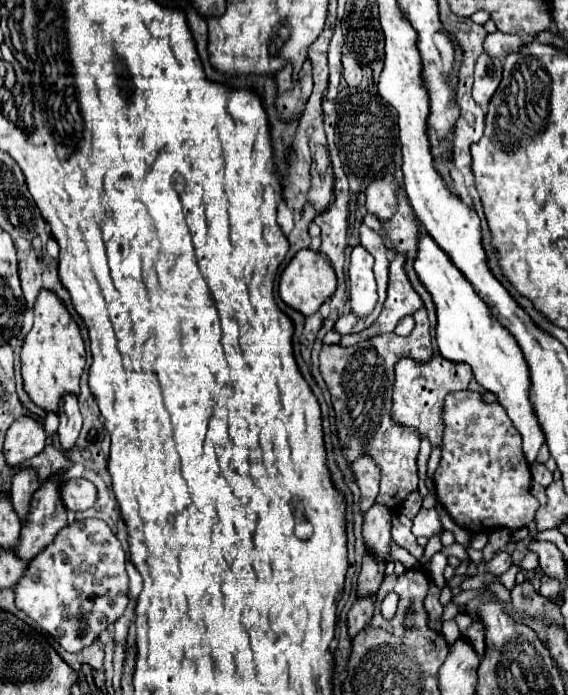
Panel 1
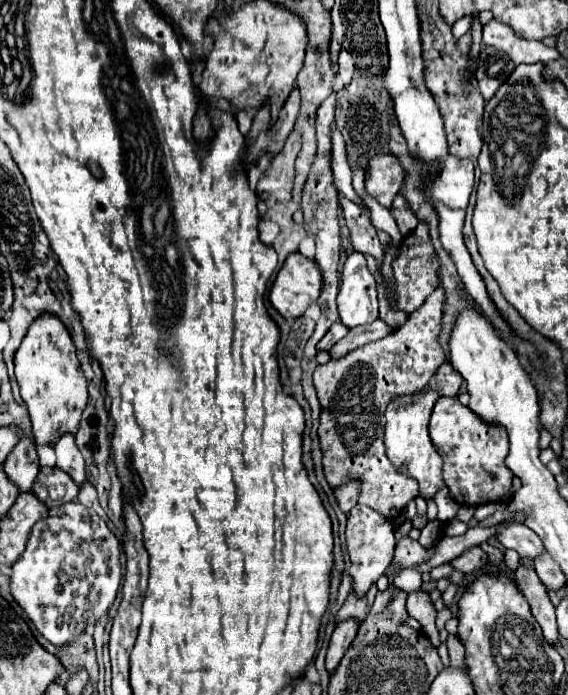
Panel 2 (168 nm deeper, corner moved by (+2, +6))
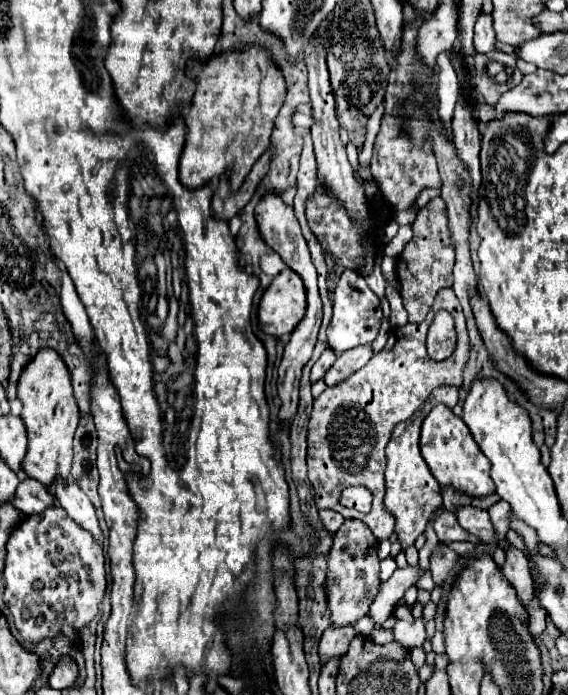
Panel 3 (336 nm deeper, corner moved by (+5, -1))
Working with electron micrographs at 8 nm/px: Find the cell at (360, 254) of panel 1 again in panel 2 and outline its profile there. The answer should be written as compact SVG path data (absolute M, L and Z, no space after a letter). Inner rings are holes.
M361 252L349 254L343 266L337 306L341 322L349 328L369 324L379 316L377 282Z

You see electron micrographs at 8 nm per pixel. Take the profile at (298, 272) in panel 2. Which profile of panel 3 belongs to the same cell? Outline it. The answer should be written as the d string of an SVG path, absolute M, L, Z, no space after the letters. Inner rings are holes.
M284 269L258 303L258 323L266 335L284 337L294 331L306 311L306 289L292 269Z

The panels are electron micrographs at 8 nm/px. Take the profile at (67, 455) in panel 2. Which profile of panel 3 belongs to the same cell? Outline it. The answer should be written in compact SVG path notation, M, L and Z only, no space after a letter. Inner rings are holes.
M58 479L56 487L54 487L54 495L58 497L58 501L60 501L62 509L68 513L68 517L72 517L76 523L80 523L80 527L84 527L88 533L92 533L92 537L98 543L104 541L102 529L100 529L96 513L94 513L94 507L76 483L64 485L64 481Z

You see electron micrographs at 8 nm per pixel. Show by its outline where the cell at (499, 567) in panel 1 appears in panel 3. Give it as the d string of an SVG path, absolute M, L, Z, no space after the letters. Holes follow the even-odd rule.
M436 545L432 555L430 555L430 573L432 573L432 579L436 585L440 585L448 573L456 567L456 559L458 555L448 549L448 547L442 547L442 545Z

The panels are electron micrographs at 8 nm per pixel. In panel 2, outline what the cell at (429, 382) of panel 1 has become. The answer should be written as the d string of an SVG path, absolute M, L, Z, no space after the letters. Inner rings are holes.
M445 362L445 364L439 366L435 376L429 380L429 384L421 392L417 392L413 396L397 396L385 410L385 418L387 418L387 424L385 424L387 456L397 468L407 464L409 474L413 478L417 478L417 482L419 482L419 494L425 496L425 498L431 498L443 486L441 456L439 456L439 452L433 446L431 436L429 436L431 410L433 410L433 404L437 402L437 398L457 396L461 384L463 384L463 376L459 376L459 372L455 372L455 368L449 362Z

